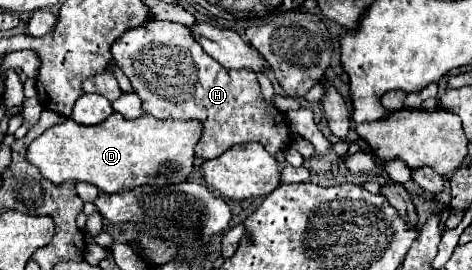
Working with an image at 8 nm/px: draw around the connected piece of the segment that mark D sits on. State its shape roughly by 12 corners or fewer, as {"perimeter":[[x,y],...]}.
{"perimeter":[[197,120],[63,122],[27,148],[43,178],[103,192],[185,182]]}

